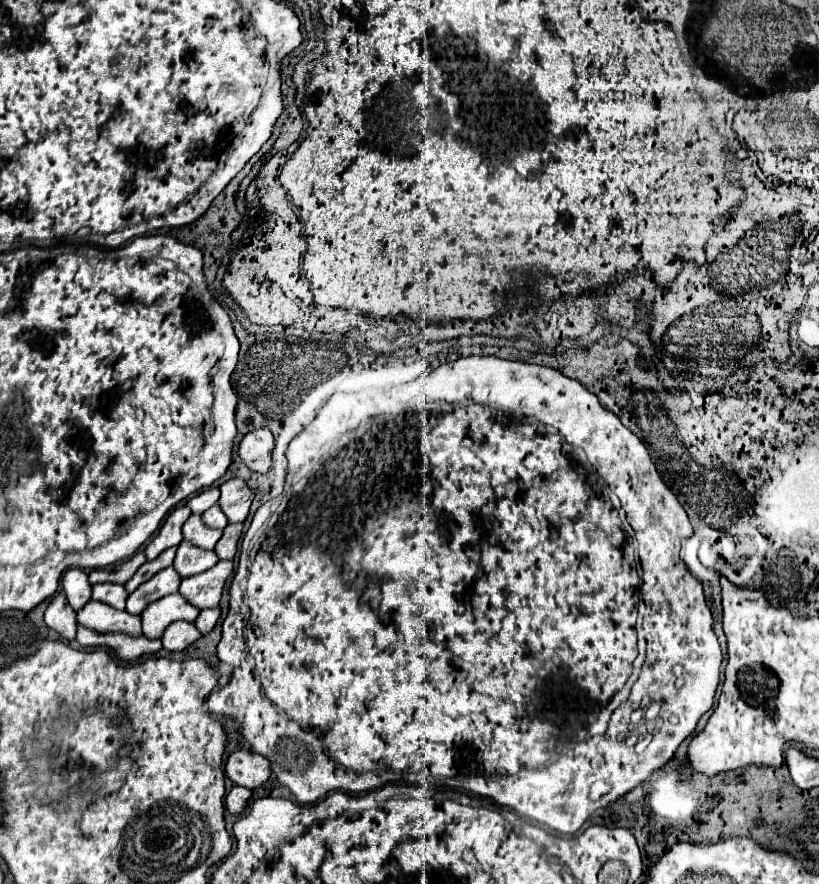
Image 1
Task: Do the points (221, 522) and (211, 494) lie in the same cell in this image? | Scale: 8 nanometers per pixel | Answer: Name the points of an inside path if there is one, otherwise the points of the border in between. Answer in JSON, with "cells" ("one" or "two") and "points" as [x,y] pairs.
{"cells":"two","points":[[200,515],[203,515],[209,508],[211,508],[211,506],[217,504]]}

